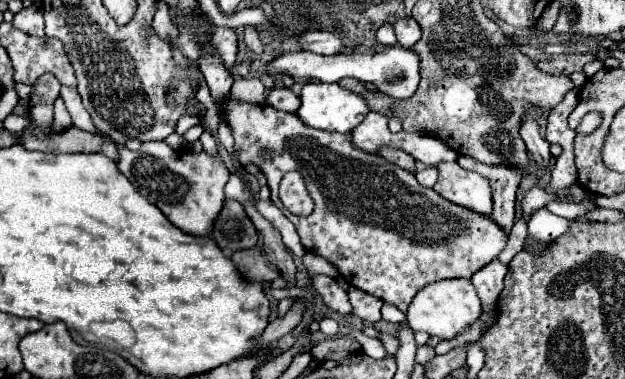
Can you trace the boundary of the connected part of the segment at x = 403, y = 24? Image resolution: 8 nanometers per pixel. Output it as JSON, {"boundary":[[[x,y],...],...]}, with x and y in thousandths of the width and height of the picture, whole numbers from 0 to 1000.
{"boundary":[[[659,45],[637,50],[630,61],[630,87],[634,87],[637,119],[643,119],[643,124],[659,124],[672,103],[672,92],[675,92],[672,87],[672,66]]]}

